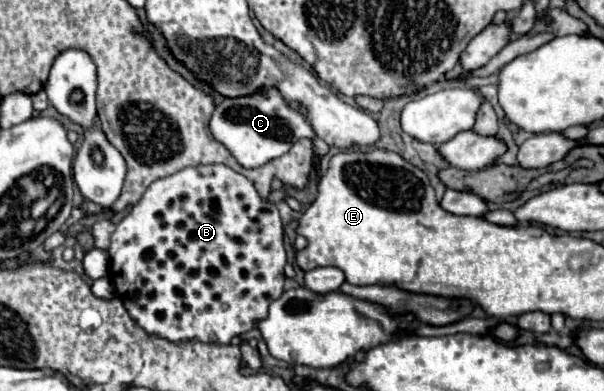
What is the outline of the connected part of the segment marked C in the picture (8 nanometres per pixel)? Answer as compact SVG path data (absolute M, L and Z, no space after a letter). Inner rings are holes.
M262 91L262 95L250 95L242 99L224 99L210 117L210 133L246 169L260 167L284 155L302 137L316 137L302 111L286 107L278 91Z

